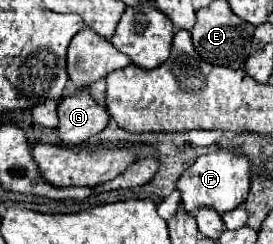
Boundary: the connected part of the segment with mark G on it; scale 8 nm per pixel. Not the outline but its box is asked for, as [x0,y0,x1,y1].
[58,89,110,147]

